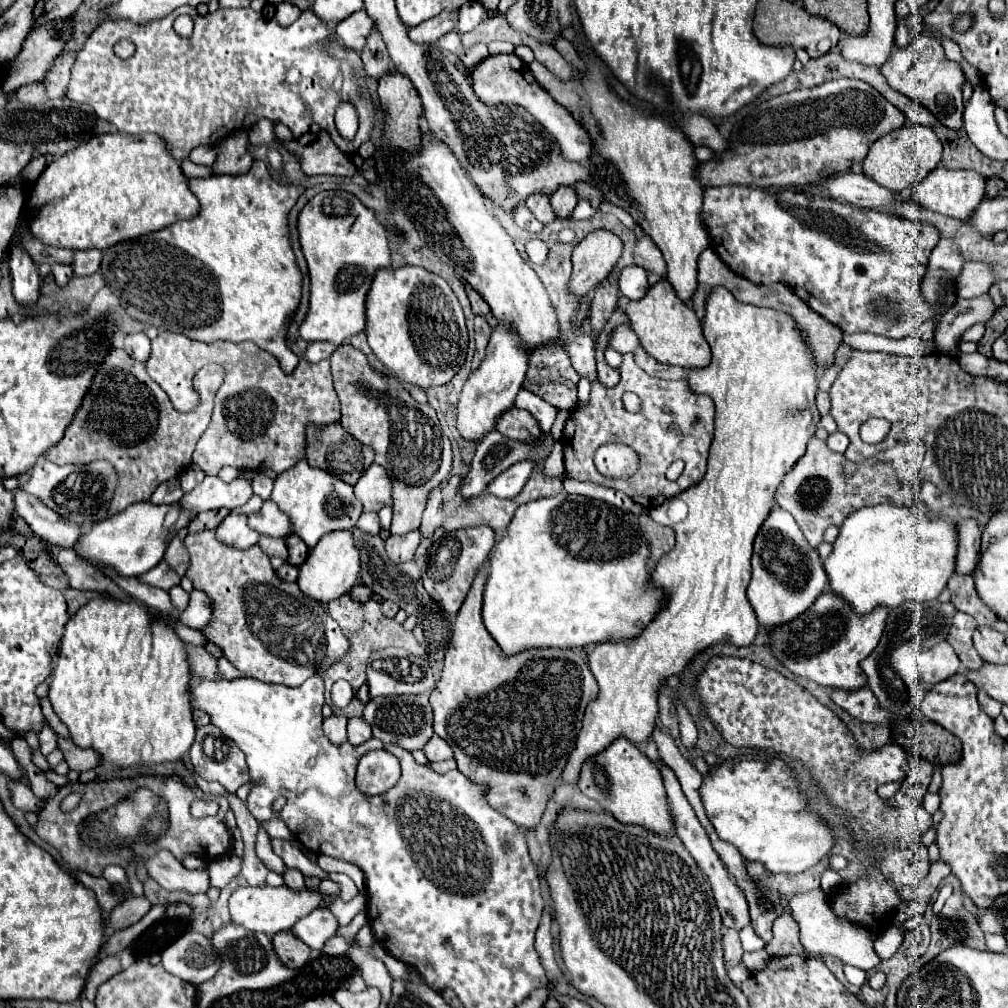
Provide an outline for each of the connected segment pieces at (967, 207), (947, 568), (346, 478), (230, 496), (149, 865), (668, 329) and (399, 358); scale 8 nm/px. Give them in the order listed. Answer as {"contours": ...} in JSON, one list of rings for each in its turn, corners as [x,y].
{"contours":[[[[936,167],[920,183],[916,183],[912,187],[912,191],[914,191],[912,199],[920,201],[924,209],[942,213],[942,215],[958,219],[958,221],[964,221],[964,219],[968,219],[968,215],[972,215],[972,211],[976,211],[976,207],[984,199],[984,195],[986,195],[984,185],[986,185],[986,179],[982,175],[978,175],[976,171],[960,171],[960,169]]],[[[922,499],[912,507],[874,505],[848,515],[824,569],[834,593],[856,613],[870,613],[878,605],[896,607],[906,599],[936,599],[956,569],[956,547],[956,523],[932,515]]],[[[336,421],[336,423],[324,425],[324,427],[314,427],[314,425],[306,427],[306,459],[312,467],[320,467],[320,469],[336,475],[344,483],[356,485],[356,481],[362,477],[362,473],[374,461],[374,451],[370,447],[364,447],[362,443],[358,443],[358,439],[348,435],[348,431],[344,431],[340,421]]],[[[204,477],[196,489],[186,493],[180,505],[188,511],[210,511],[210,509],[236,509],[242,507],[252,497],[252,485],[244,477],[236,477],[230,483],[224,483],[220,477]]],[[[158,851],[148,861],[144,861],[144,865],[148,875],[168,891],[206,893],[210,887],[210,875],[208,875],[210,859],[206,859],[206,865],[202,869],[188,871],[180,865],[178,859],[174,859],[170,851]]],[[[666,279],[649,288],[646,295],[638,301],[620,297],[618,307],[624,313],[628,313],[632,329],[638,335],[642,347],[660,363],[680,365],[684,369],[704,367],[710,363],[710,347],[704,341],[702,327],[700,321],[696,319],[696,313],[676,297],[672,285]]],[[[410,265],[376,273],[366,297],[366,335],[372,353],[384,367],[420,389],[446,385],[464,365],[468,349],[464,313],[448,283]]]]}

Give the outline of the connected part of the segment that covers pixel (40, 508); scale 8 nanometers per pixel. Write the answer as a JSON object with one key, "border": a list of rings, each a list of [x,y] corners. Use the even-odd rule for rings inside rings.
{"border":[[[22,487],[14,491],[14,511],[30,525],[30,529],[52,543],[54,547],[76,547],[76,539],[80,539],[80,525],[62,519],[56,511],[48,509],[44,503],[26,493]]]}

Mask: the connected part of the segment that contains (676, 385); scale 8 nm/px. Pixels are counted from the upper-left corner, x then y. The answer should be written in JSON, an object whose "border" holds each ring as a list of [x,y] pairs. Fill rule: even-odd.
{"border":[[[626,353],[620,365],[620,383],[608,389],[600,381],[594,381],[590,403],[578,411],[572,411],[572,421],[564,427],[564,435],[570,435],[572,445],[572,451],[564,451],[566,475],[578,481],[594,481],[612,489],[620,489],[644,509],[654,509],[656,505],[662,505],[670,497],[676,497],[690,485],[698,483],[700,475],[706,473],[706,457],[714,435],[714,403],[708,395],[696,395],[688,387],[686,379],[664,381],[650,377],[636,365],[634,355]],[[624,393],[638,395],[640,411],[630,413],[624,407]],[[664,409],[670,409],[672,413]],[[672,427],[676,427],[676,431],[672,431]],[[604,443],[622,443],[634,449],[640,457],[638,471],[628,479],[608,479],[600,475],[594,465],[594,453]],[[676,459],[682,459],[686,467],[676,481],[668,481],[666,469]]]}

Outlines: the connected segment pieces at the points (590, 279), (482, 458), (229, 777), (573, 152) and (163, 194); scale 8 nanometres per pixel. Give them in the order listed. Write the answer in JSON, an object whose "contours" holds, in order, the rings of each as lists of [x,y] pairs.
{"contours":[[[[594,231],[572,253],[574,271],[568,281],[572,295],[588,295],[612,271],[622,253],[622,241],[610,231]]],[[[492,431],[478,443],[474,459],[470,463],[470,471],[462,479],[460,495],[464,499],[478,497],[484,491],[484,487],[488,487],[492,479],[496,479],[496,475],[500,475],[518,461],[534,459],[534,455],[536,445],[528,447],[528,443],[516,443],[514,439]]],[[[212,725],[196,729],[196,741],[188,757],[206,781],[218,781],[232,793],[250,781],[240,747]]],[[[490,55],[488,59],[484,59],[480,65],[474,67],[474,91],[476,95],[486,103],[486,105],[518,105],[524,107],[528,113],[532,113],[542,127],[546,127],[550,131],[550,135],[556,137],[556,141],[562,147],[562,155],[568,161],[586,161],[592,153],[592,141],[588,139],[588,133],[580,127],[580,123],[576,123],[576,119],[572,119],[570,111],[566,111],[566,107],[560,107],[552,95],[548,95],[548,91],[544,91],[536,79],[532,77],[528,65],[520,63],[520,59],[516,55]]],[[[108,133],[56,157],[34,183],[26,213],[30,213],[30,217],[26,217],[28,229],[36,239],[52,247],[80,251],[92,247],[106,249],[120,241],[170,227],[176,221],[192,219],[200,213],[200,203],[188,187],[188,177],[182,173],[180,161],[170,155],[162,137],[154,133]]]]}

